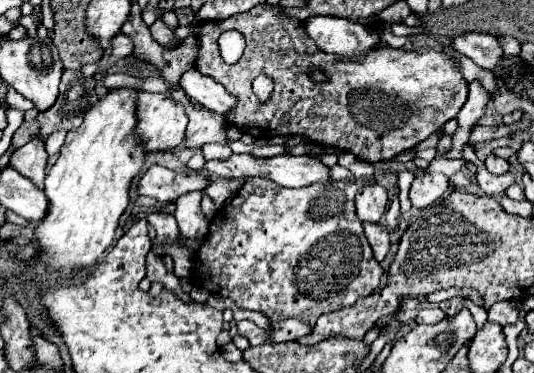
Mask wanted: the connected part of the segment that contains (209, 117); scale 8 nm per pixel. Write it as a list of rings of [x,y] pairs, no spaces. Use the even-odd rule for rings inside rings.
[[[179,88],[171,90],[171,96],[187,108],[187,116],[189,116],[189,126],[185,134],[187,148],[201,148],[203,144],[209,144],[209,142],[227,144],[227,136],[225,136],[227,120],[223,120],[223,116],[215,116],[215,112],[207,108],[191,106],[189,98]]]

